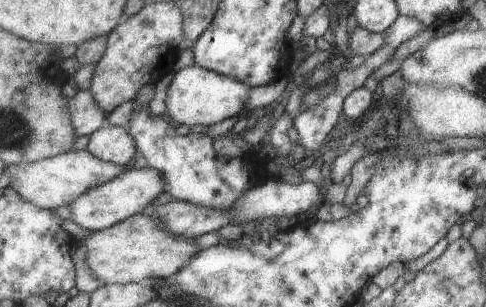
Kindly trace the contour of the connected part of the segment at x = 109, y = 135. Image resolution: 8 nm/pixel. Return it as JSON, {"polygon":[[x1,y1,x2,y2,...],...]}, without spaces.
{"polygon":[[108,126,92,134,88,149,107,162,132,166,141,154,137,140,131,131,122,126]]}

